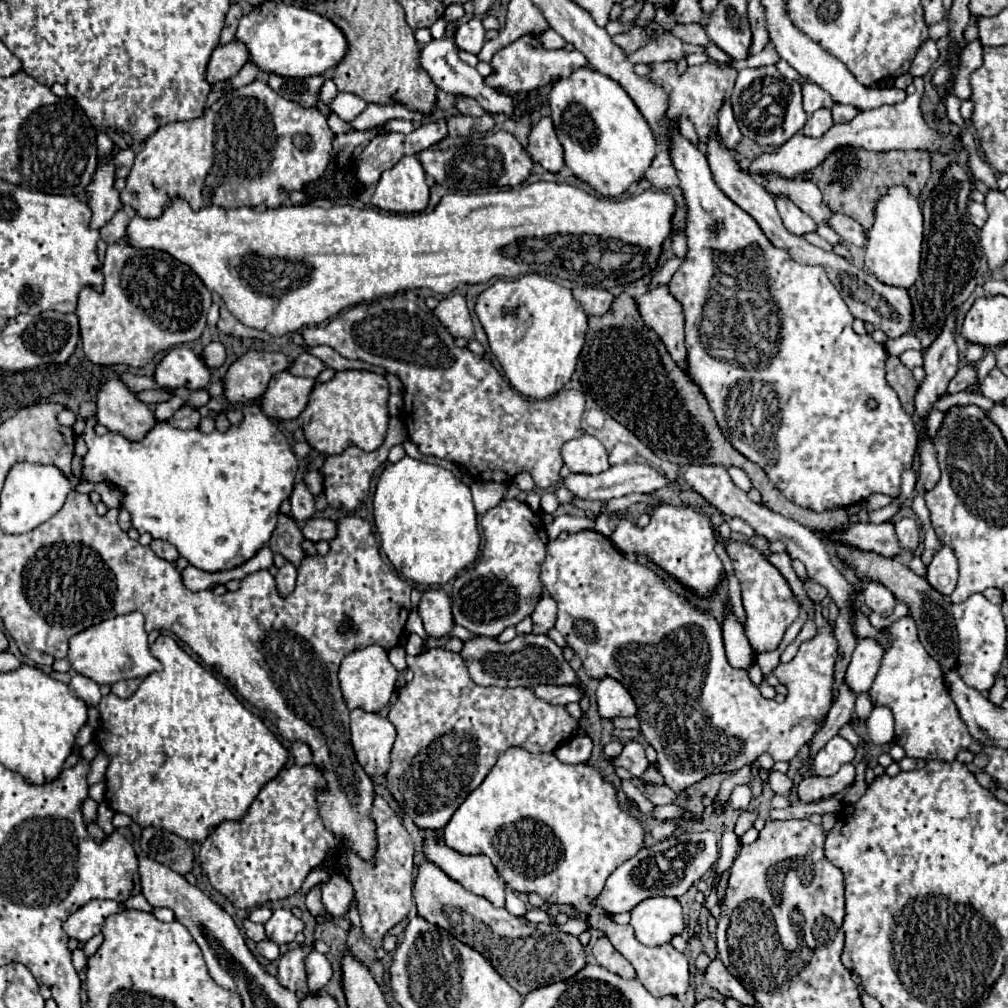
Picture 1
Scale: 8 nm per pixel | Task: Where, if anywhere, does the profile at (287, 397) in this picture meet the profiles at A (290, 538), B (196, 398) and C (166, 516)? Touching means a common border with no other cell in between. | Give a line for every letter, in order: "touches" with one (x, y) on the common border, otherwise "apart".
A: apart
B: apart
C: touches (266, 414)

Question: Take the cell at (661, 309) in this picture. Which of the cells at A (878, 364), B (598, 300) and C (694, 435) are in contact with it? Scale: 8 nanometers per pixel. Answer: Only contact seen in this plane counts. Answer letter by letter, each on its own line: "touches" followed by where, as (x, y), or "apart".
A: touches (683, 325)
B: apart
C: touches (658, 337)

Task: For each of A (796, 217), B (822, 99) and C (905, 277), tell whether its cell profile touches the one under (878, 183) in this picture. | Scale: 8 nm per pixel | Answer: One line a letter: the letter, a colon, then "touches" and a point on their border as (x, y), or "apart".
A: apart
B: apart
C: touches (884, 194)

